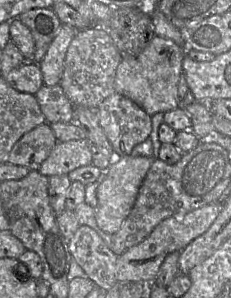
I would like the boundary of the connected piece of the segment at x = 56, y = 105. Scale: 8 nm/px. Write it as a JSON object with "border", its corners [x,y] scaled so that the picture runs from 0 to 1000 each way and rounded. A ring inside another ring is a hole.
{"border":[[[186,285],[152,315],[199,413],[320,409],[320,356],[281,319],[260,285]]]}

